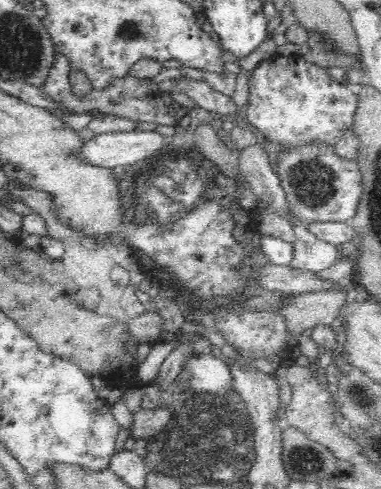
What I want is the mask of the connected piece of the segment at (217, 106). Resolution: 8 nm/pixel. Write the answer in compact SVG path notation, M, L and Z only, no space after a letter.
M181 75L176 79L175 90L187 94L195 100L195 104L205 110L219 112L223 116L231 116L238 111L232 95L217 91L206 80L189 79Z

